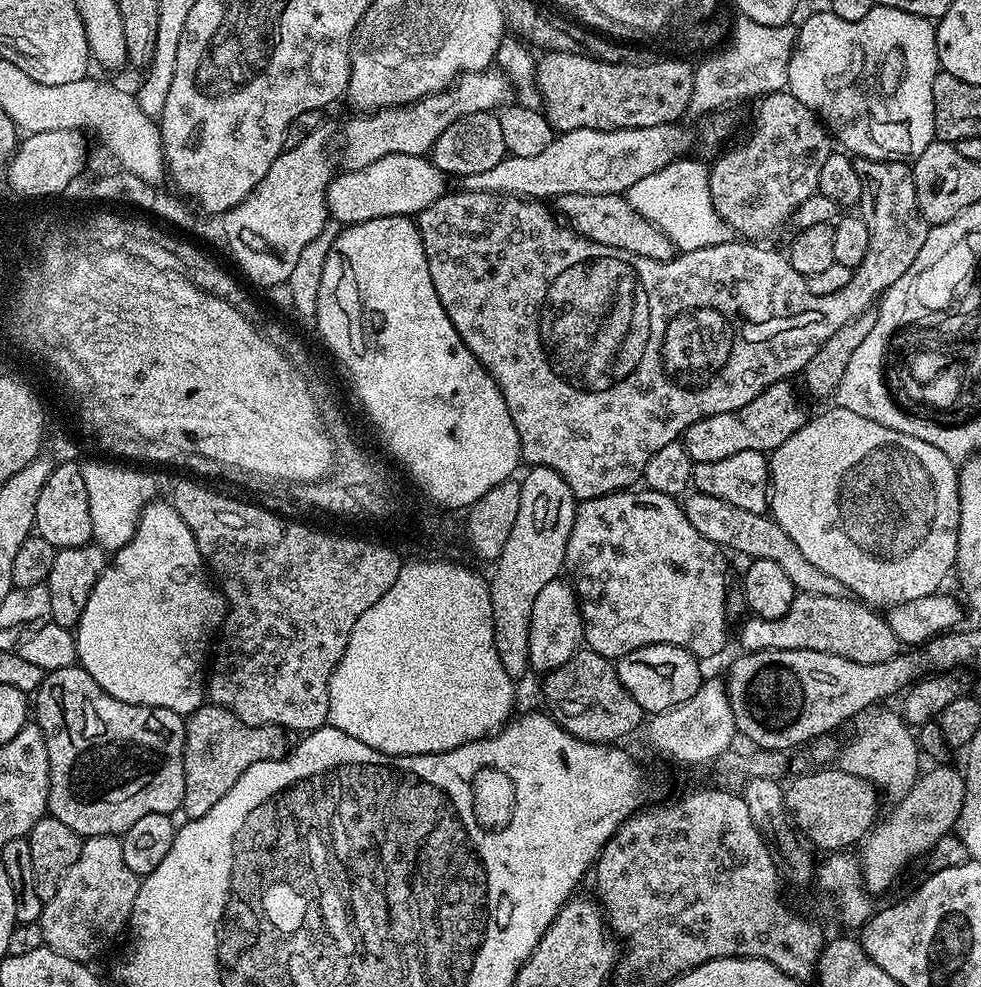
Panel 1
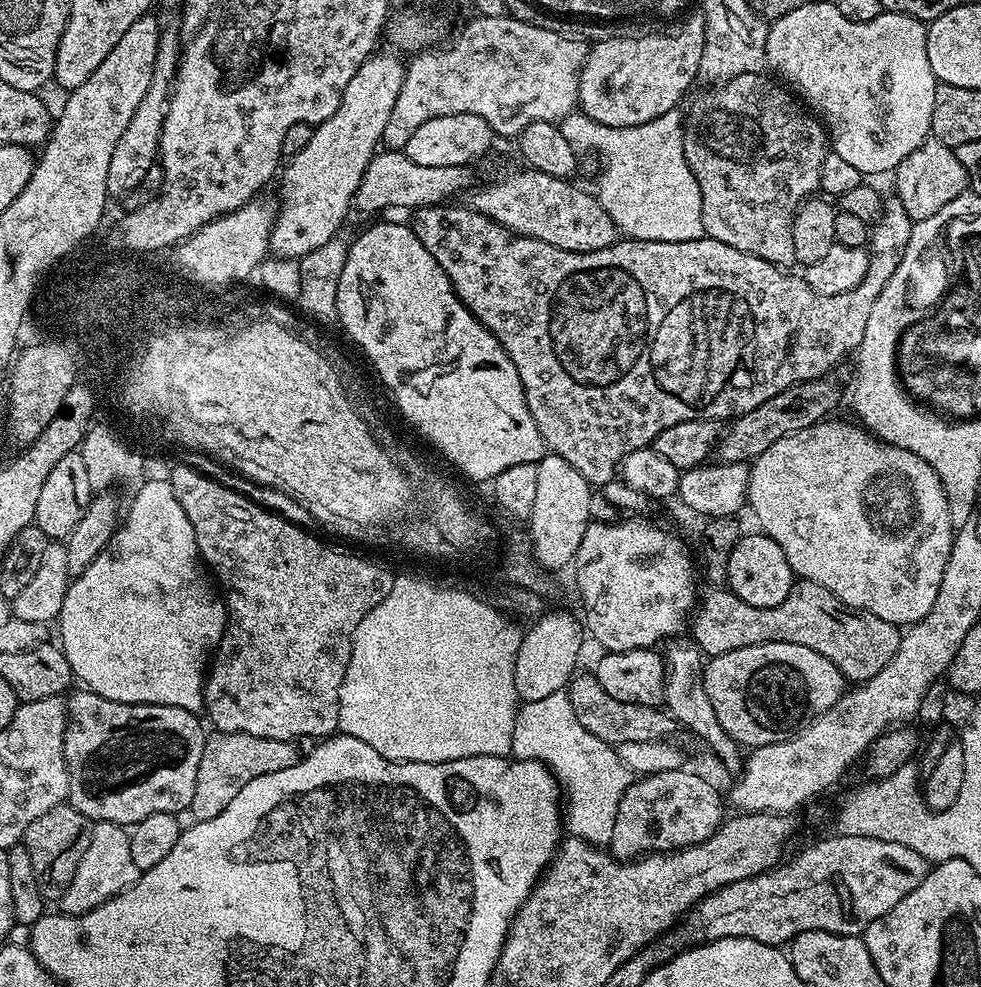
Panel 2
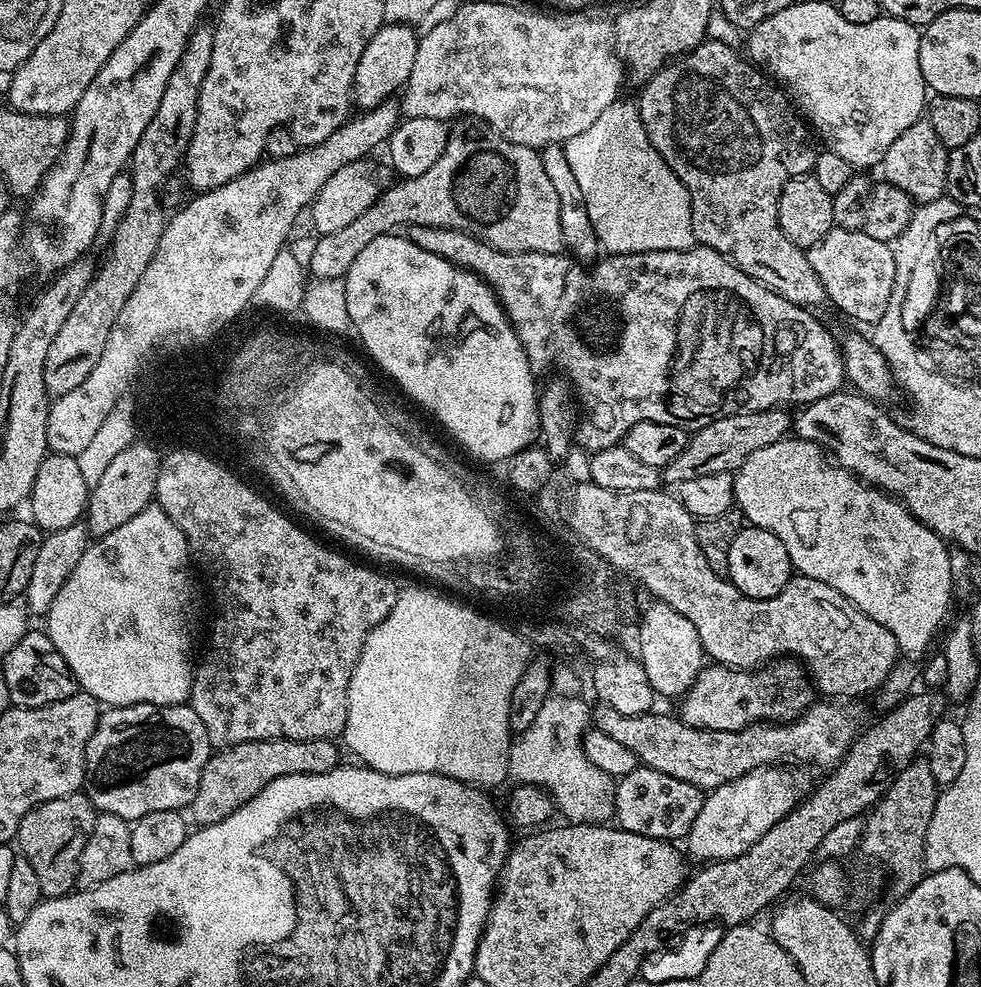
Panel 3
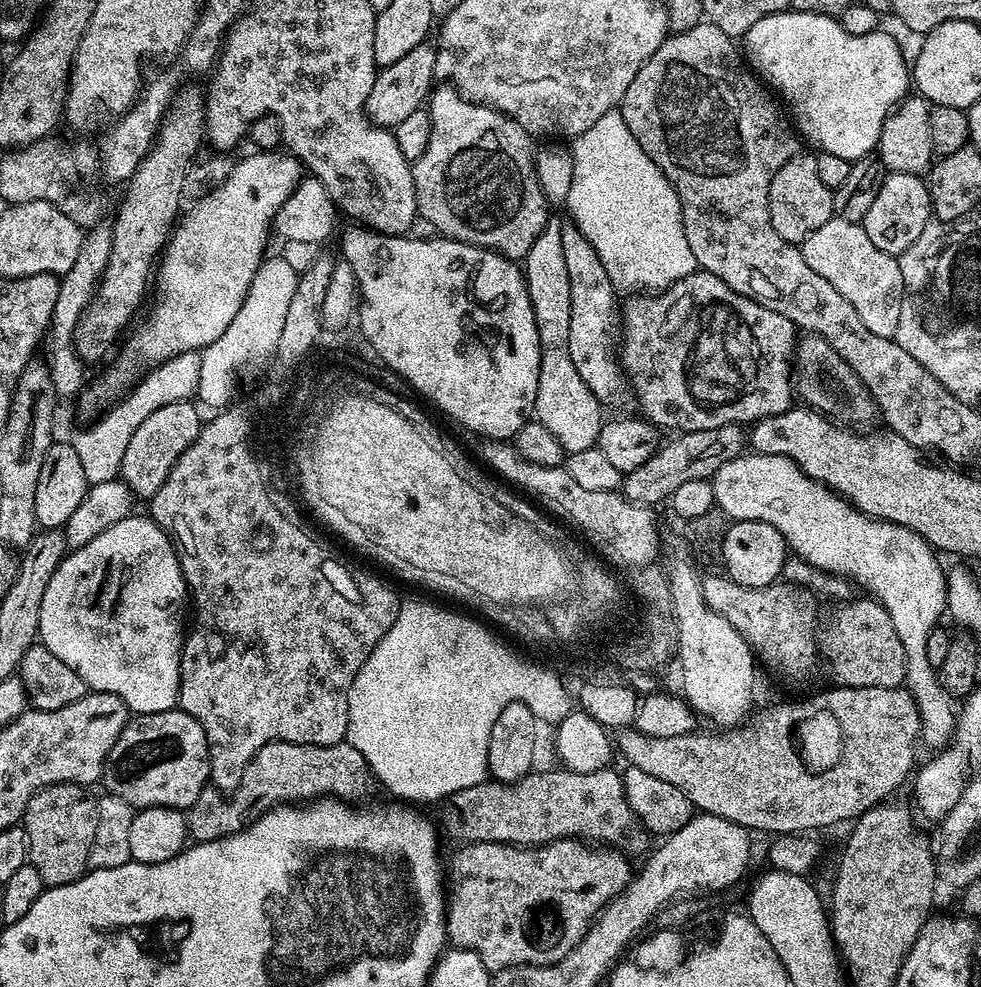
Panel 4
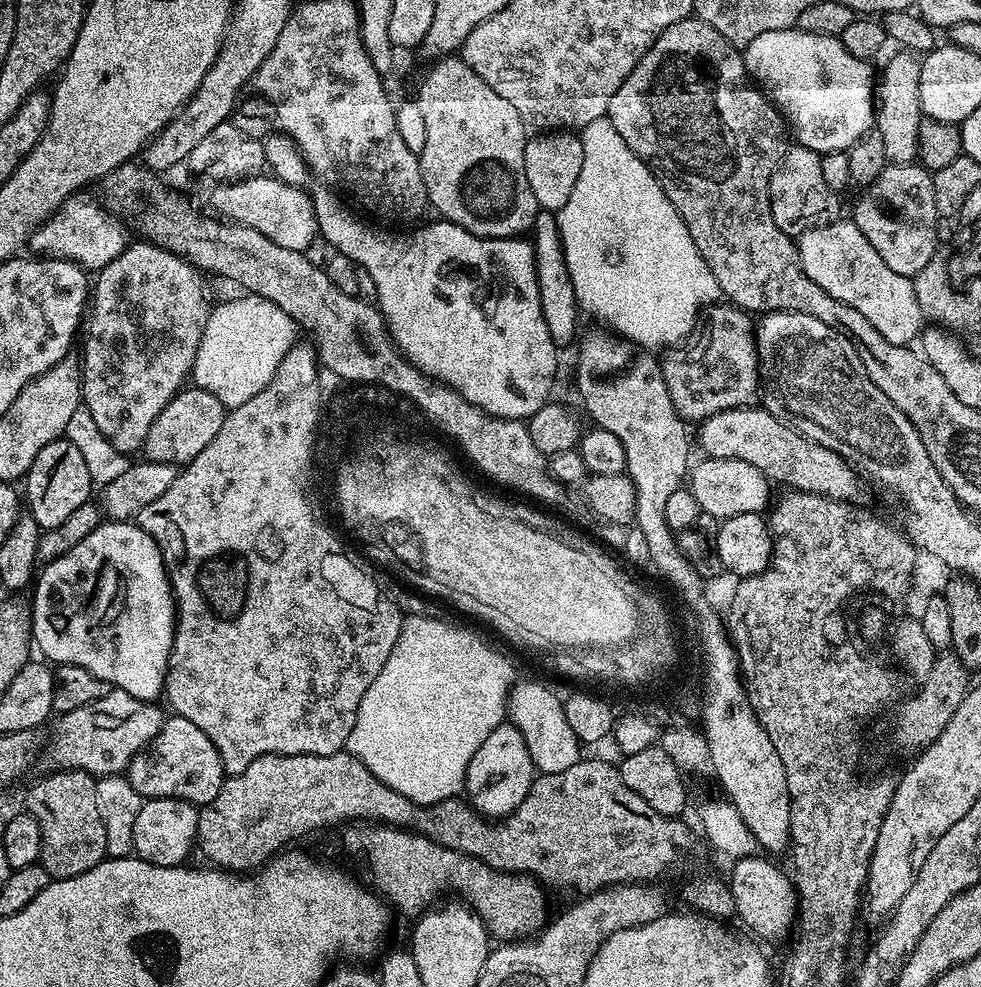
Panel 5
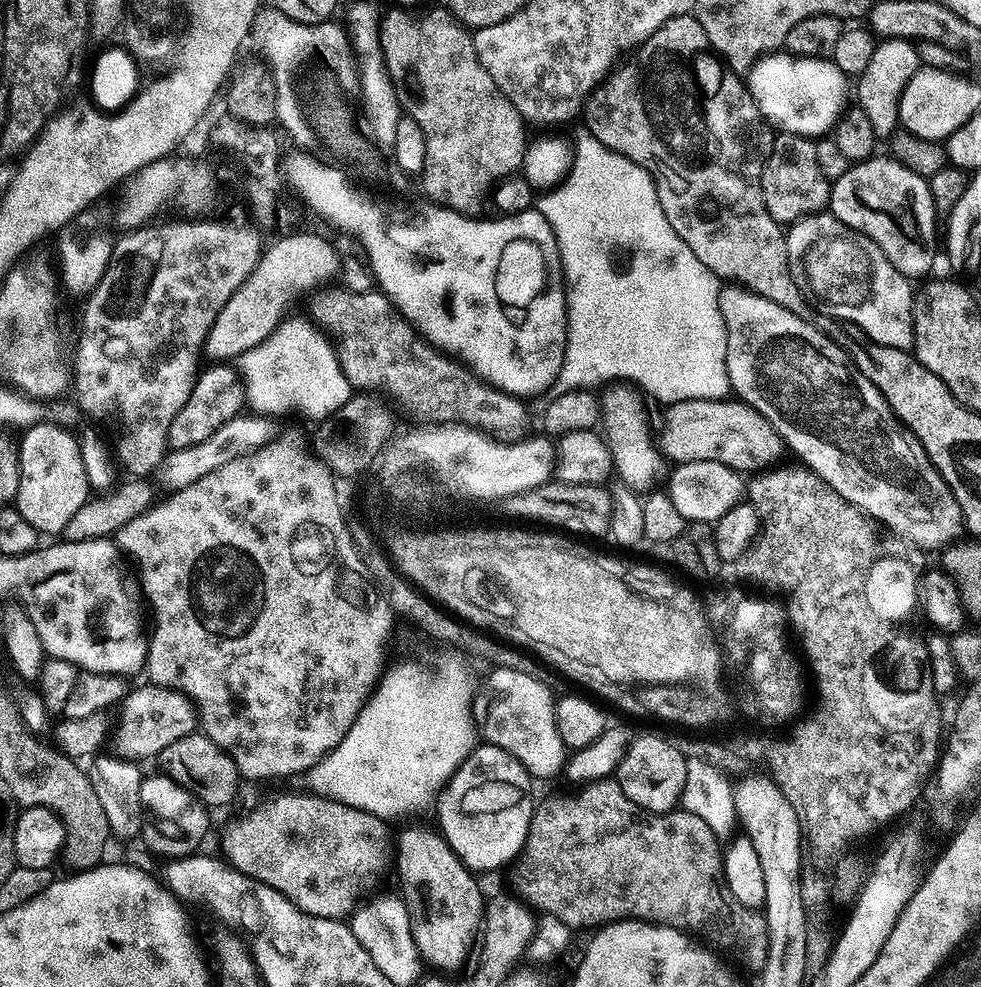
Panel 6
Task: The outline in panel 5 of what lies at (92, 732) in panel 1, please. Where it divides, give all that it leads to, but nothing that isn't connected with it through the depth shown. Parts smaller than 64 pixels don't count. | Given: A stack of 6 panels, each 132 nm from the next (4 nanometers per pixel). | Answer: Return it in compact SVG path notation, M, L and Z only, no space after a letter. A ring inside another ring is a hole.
M175 714L165 719L162 730L158 730L154 739L128 763L126 775L130 786L134 786L140 796L150 800L188 800L197 806L214 802L226 779L222 758L214 742L210 742L194 722Z

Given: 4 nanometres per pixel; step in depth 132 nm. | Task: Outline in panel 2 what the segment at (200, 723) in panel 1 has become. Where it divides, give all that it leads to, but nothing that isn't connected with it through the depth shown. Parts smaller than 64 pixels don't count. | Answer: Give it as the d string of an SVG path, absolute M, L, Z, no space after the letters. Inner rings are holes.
M216 732L204 741L202 762L198 762L198 778L194 786L194 798L190 809L191 819L213 820L230 806L232 799L246 786L246 782L254 782L262 774L270 774L274 770L287 770L302 758L302 752L291 740L278 738L254 738L241 732Z

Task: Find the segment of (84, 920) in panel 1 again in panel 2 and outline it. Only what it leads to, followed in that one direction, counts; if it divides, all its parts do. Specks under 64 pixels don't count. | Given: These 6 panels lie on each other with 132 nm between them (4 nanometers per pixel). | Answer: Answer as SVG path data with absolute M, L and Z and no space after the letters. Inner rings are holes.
M95 821L92 824L90 842L86 846L86 854L82 854L82 862L78 862L78 870L74 870L74 878L70 886L66 886L66 894L58 901L58 908L65 916L81 916L114 898L119 892L125 892L139 878L142 869L134 866L134 858L130 855L129 829L123 824Z

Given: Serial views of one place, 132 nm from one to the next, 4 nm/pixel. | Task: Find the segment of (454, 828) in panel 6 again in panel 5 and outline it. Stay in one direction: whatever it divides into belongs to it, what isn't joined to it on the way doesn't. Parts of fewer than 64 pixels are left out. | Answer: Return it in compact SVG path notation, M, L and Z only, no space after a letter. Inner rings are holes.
M510 722L500 724L478 746L478 754L470 760L464 779L467 803L485 818L506 818L526 798L534 779L530 750L526 750L526 738L522 738Z

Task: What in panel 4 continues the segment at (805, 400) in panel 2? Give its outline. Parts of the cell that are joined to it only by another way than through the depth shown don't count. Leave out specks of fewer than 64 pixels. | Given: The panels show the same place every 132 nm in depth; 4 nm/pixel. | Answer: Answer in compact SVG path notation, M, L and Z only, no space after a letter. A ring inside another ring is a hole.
M727 424L714 430L694 430L681 432L677 440L661 443L660 449L642 466L627 473L622 480L622 495L634 504L657 506L667 501L682 486L682 482L706 480L715 476L716 471L735 456L741 455L746 448L746 432L741 425Z

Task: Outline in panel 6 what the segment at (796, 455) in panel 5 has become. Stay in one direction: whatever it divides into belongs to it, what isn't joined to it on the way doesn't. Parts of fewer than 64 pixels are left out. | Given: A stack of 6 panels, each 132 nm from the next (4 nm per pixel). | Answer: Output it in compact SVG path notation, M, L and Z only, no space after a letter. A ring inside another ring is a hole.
M736 398L722 400L683 400L667 405L664 411L664 429L659 429L658 442L669 461L676 464L686 462L722 462L741 474L759 474L773 466L779 465L786 456L784 439L748 404Z

